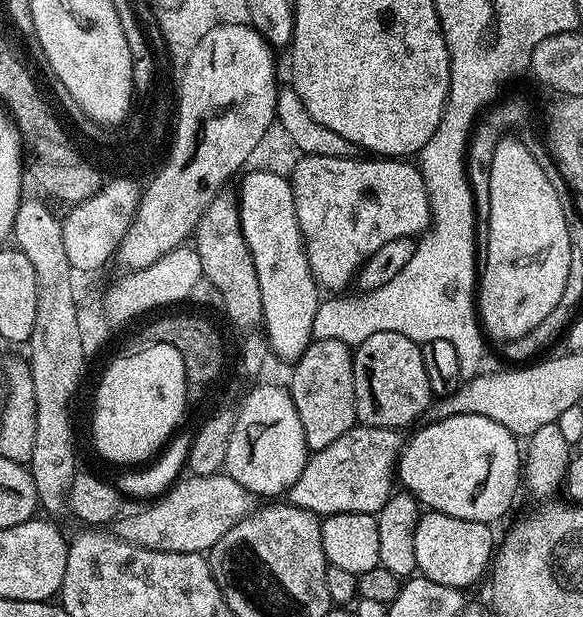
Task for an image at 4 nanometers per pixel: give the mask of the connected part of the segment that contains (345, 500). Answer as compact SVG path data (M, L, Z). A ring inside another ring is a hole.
M356 425L344 437L336 437L328 449L313 452L304 465L304 473L296 477L296 485L288 492L288 502L292 507L310 511L313 515L325 517L336 513L364 513L377 516L378 511L396 491L396 464L402 453L404 435L392 427L363 427Z

